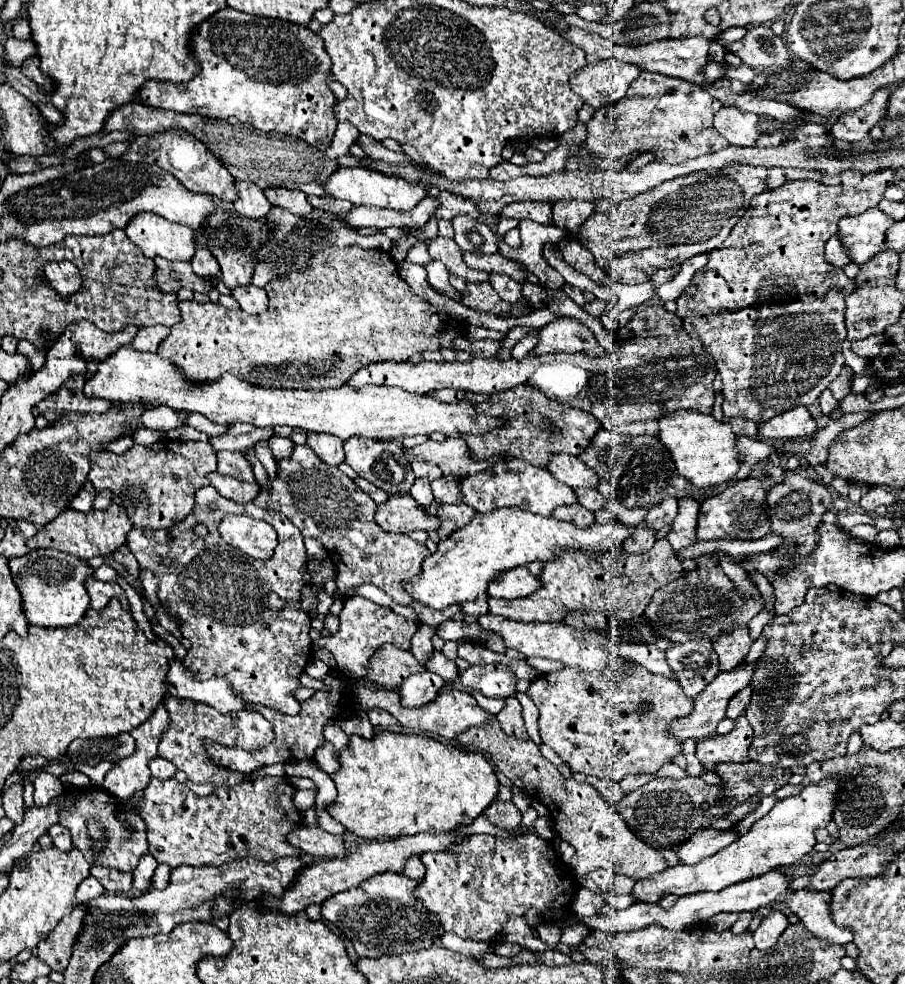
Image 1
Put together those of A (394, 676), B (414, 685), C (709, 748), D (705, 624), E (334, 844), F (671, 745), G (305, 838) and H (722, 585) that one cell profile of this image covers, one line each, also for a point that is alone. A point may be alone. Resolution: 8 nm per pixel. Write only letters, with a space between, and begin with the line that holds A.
A
B
C
D H
E G
F

